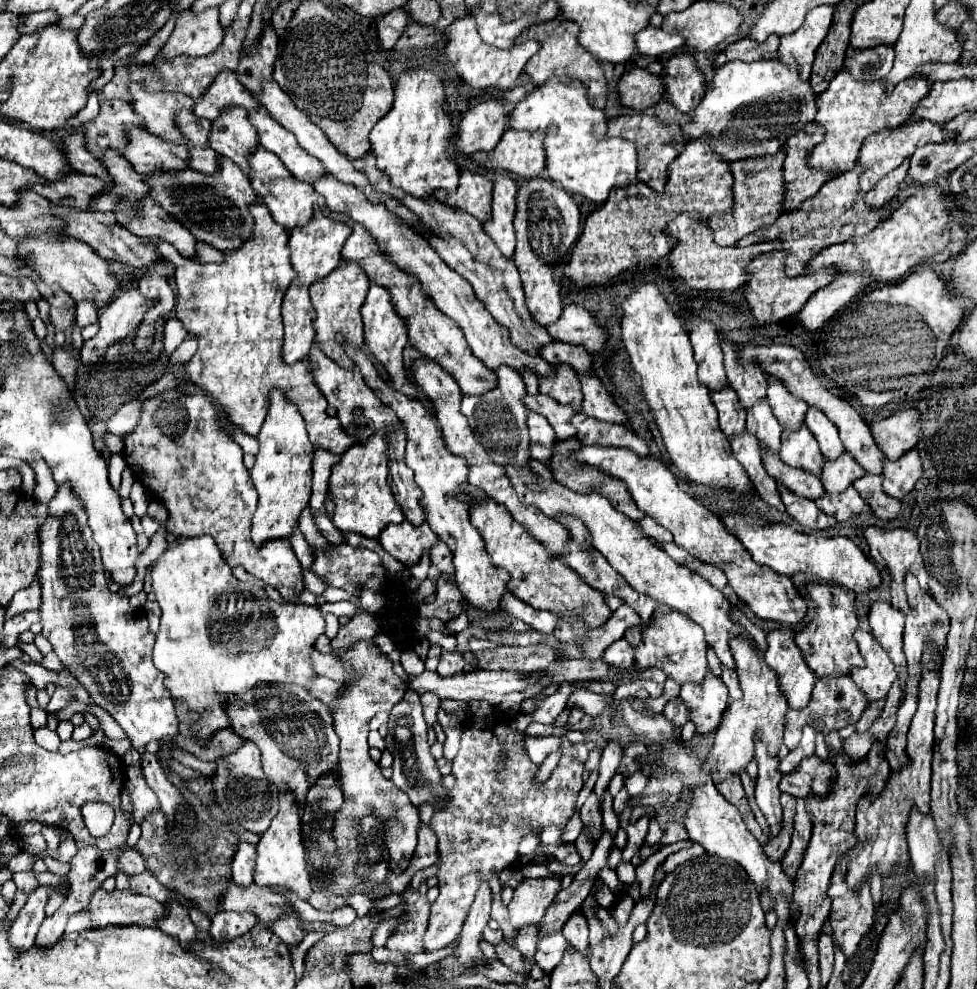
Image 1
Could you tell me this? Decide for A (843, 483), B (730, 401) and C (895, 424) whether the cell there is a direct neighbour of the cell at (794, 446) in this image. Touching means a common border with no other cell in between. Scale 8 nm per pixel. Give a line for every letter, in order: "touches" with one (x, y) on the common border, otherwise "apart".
A: touches (822, 468)
B: apart
C: apart

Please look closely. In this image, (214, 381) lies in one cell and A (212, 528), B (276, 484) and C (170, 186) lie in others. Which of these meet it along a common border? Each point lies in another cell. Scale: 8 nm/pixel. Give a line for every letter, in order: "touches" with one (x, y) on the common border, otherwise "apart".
A: touches (216, 405)
B: touches (297, 410)
C: touches (253, 228)

